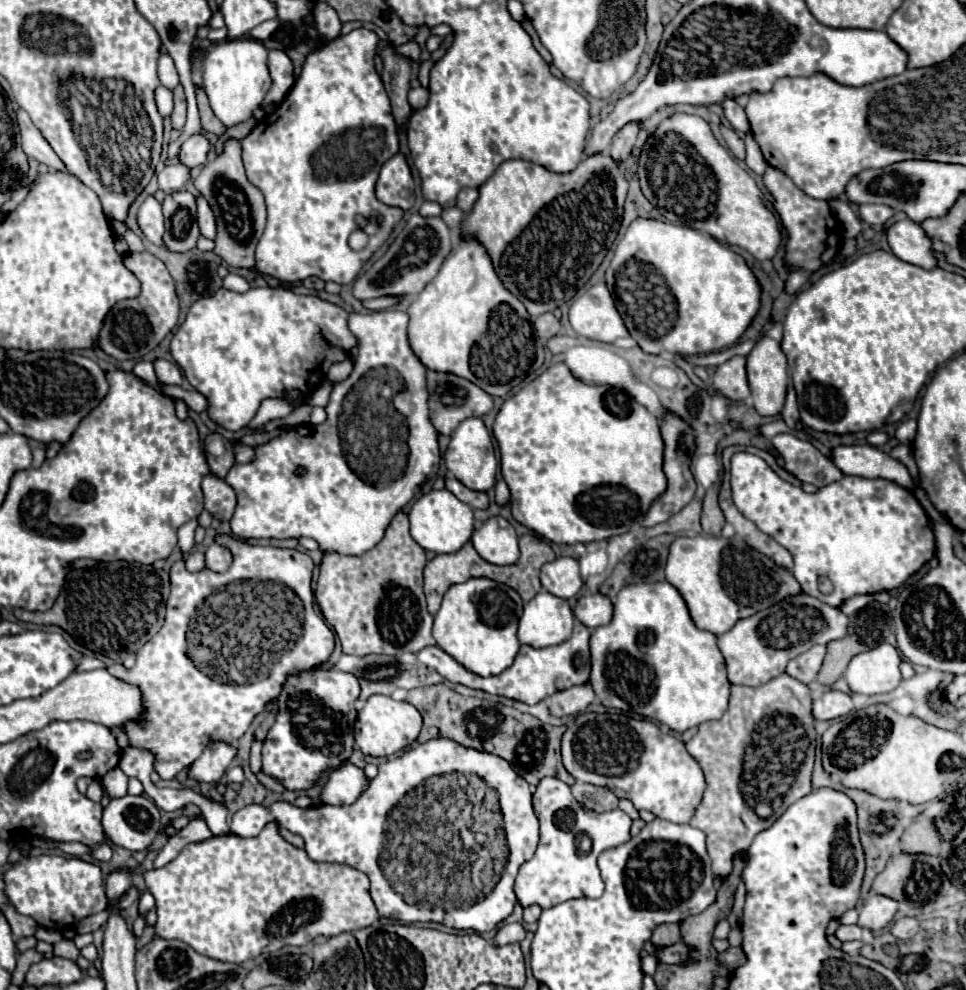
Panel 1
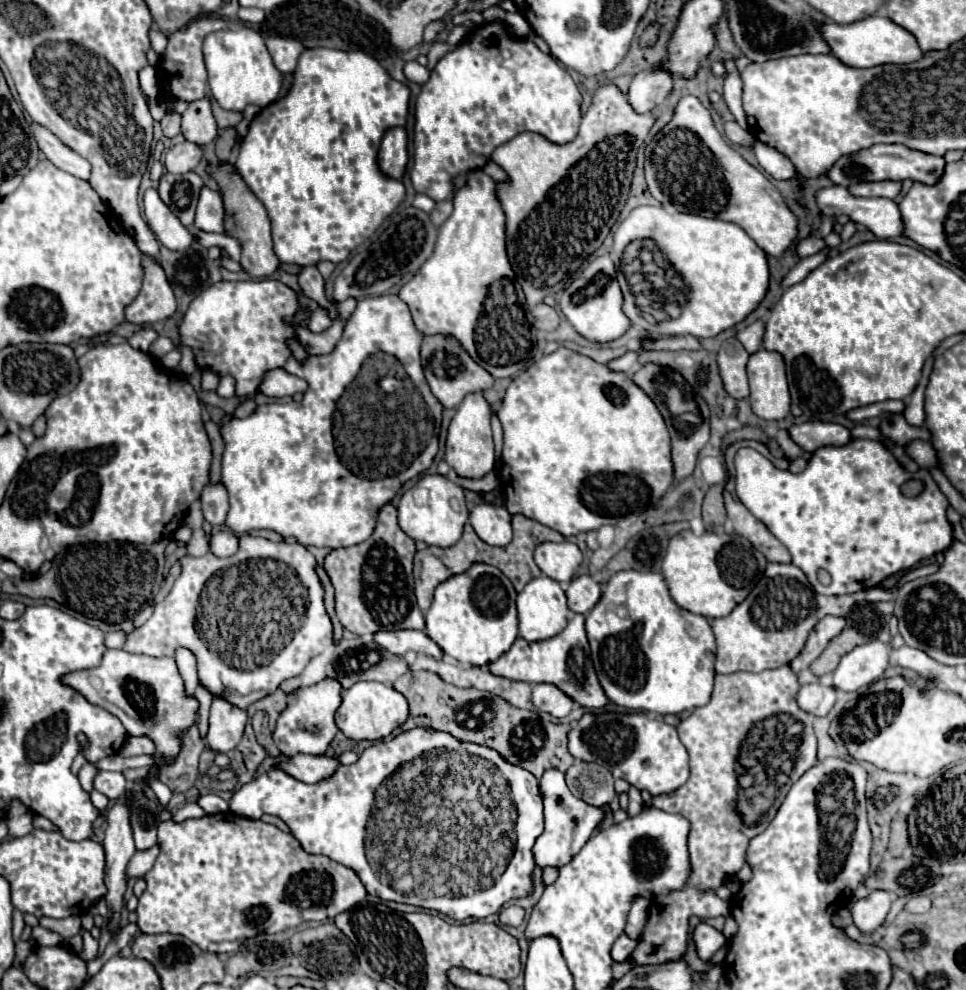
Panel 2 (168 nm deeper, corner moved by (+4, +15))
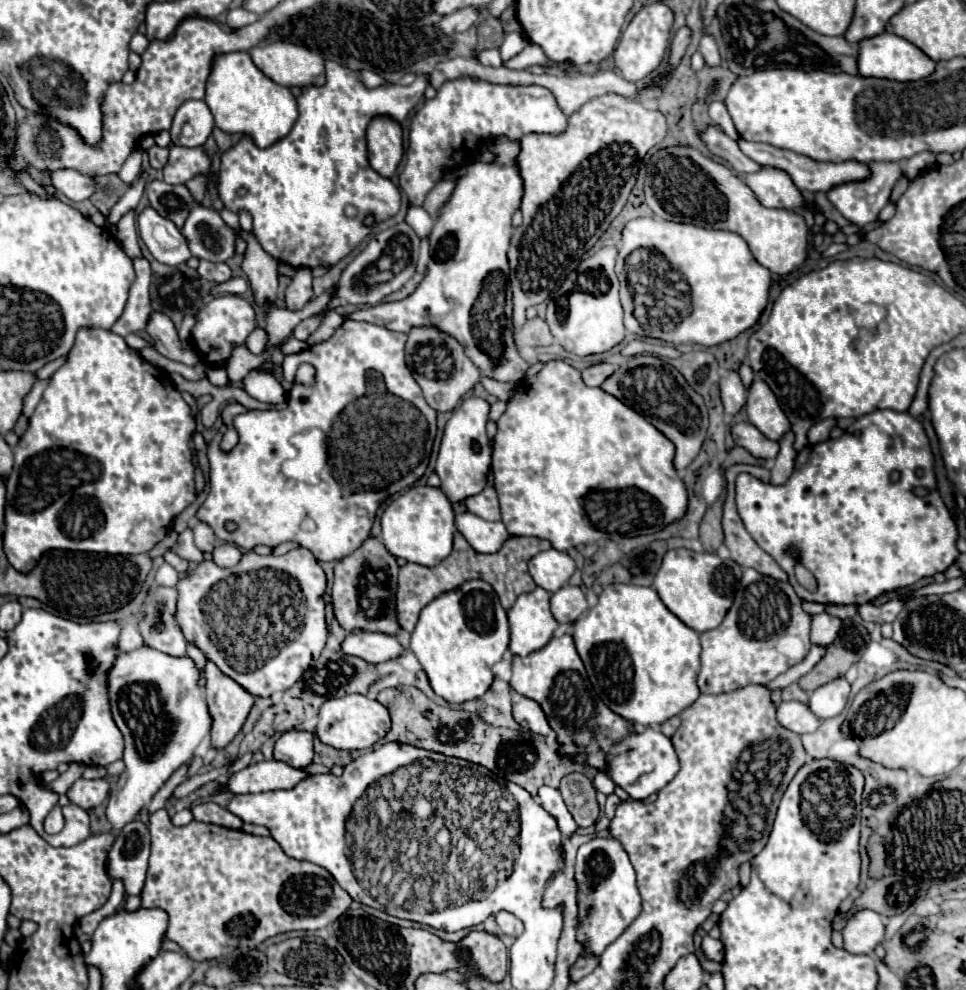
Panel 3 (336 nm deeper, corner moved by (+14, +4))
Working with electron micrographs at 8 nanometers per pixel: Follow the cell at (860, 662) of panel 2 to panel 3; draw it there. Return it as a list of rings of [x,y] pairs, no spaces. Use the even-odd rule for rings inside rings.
[[[836,678],[818,690],[814,690],[808,696],[808,708],[818,716],[818,718],[834,718],[838,716],[848,700],[850,694],[850,684],[846,678]]]

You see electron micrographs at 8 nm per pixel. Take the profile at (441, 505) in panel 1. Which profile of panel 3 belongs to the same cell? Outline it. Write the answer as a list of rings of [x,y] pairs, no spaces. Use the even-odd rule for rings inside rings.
[[[414,486],[396,500],[392,500],[380,518],[382,542],[388,552],[406,562],[420,566],[436,566],[452,552],[454,536],[454,510],[440,488]]]

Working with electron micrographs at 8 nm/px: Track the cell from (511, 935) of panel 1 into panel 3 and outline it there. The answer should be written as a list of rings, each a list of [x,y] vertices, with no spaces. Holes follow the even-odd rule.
[[[498,912],[496,914],[496,922],[498,922],[500,930],[504,934],[508,934],[508,936],[516,938],[516,936],[520,936],[524,932],[524,924],[516,916],[512,916],[510,912]]]

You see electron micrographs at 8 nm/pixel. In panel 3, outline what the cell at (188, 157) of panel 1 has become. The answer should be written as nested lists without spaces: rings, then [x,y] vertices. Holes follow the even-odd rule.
[[[188,100],[184,102],[172,122],[170,136],[172,144],[178,146],[202,146],[214,128],[214,118],[204,100]]]

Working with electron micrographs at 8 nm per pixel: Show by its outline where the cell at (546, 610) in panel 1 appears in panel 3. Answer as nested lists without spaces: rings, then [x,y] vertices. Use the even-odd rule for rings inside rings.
[[[536,588],[528,594],[520,594],[514,606],[508,610],[510,626],[509,650],[516,656],[528,656],[548,644],[558,628],[556,618],[550,612],[550,594],[544,588]]]

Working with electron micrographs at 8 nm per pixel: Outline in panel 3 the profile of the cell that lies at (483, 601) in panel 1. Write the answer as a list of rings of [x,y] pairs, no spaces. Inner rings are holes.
[[[468,580],[460,588],[444,592],[420,612],[418,624],[410,638],[410,650],[416,654],[418,662],[422,664],[432,690],[450,704],[462,704],[480,698],[490,688],[494,680],[492,666],[502,660],[508,642],[510,642],[510,628],[508,628],[506,610],[500,606],[494,588],[482,580]]]

